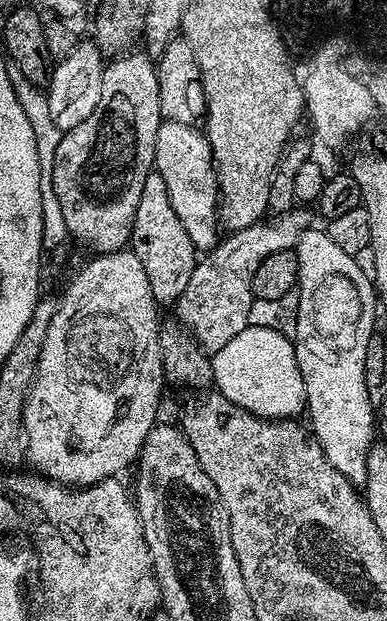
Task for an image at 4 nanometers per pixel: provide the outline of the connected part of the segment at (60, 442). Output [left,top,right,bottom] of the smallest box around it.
[23,250,165,486]

